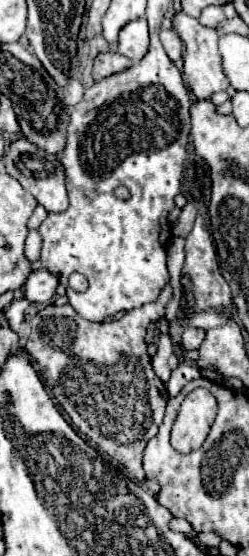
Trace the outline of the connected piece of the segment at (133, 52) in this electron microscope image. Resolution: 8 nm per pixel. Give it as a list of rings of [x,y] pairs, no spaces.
[[[144,18],[134,20],[122,28],[118,54],[128,56],[132,62],[140,62],[140,58],[144,58],[144,54],[148,52],[148,46],[150,46],[150,36],[148,36],[148,24]]]

